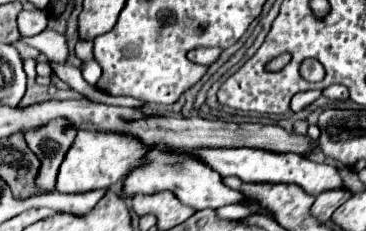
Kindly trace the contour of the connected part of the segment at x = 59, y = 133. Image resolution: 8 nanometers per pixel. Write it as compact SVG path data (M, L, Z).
M62 118L58 122L48 122L46 126L42 126L42 130L26 132L26 142L28 142L30 150L42 162L42 168L40 168L40 174L36 180L40 188L44 188L44 190L54 188L58 168L60 168L66 152L70 150L74 138L76 138L74 128L68 122L62 122Z

